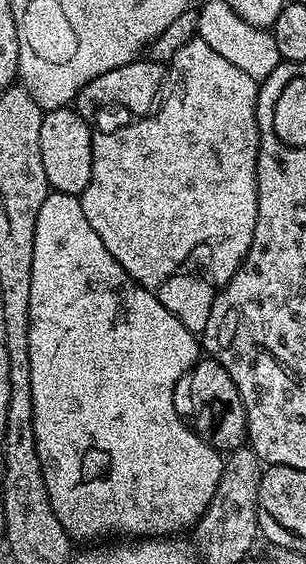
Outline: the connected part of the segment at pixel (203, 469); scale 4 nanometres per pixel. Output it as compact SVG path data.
M50 190L47 201L43 201L42 207L39 208L39 221L35 221L35 257L33 258L33 268L31 269L31 305L29 306L29 352L31 353L31 401L33 402L33 424L35 425L35 445L39 453L39 461L43 465L43 473L47 481L47 493L51 497L51 509L55 509L55 517L59 517L59 521L63 525L63 529L69 534L70 540L85 539L88 535L101 535L104 531L126 531L129 537L169 537L174 533L181 533L184 527L192 528L204 511L211 504L211 499L215 496L216 486L219 485L220 473L222 469L223 455L222 452L213 448L210 443L206 443L200 434L190 424L182 419L181 414L175 409L173 398L175 397L175 385L179 380L187 375L192 369L193 364L199 358L199 339L198 336L190 333L179 321L175 321L175 317L171 313L167 313L167 309L163 309L163 305L159 302L156 294L150 288L137 284L125 270L119 265L119 261L115 261L115 257L111 257L111 253L107 253L107 245L103 245L103 241L99 237L99 233L95 233L95 229L91 229L91 221L87 221L87 217L83 217L83 205L80 198L76 195L68 195L62 191Z

